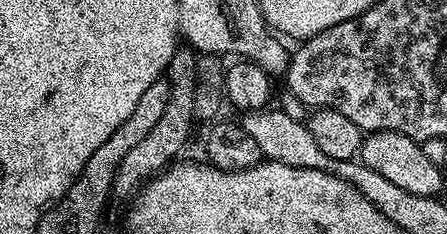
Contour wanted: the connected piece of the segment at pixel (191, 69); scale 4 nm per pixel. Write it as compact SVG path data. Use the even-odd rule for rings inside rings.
M179 48L171 56L167 71L170 96L166 112L160 117L155 128L151 128L150 134L141 143L135 144L135 148L131 148L127 156L123 156L113 181L113 194L116 197L128 199L136 195L150 178L160 174L166 166L170 165L180 155L177 153L188 144L195 128L192 100L194 90L197 88L197 61L198 55L189 48Z

